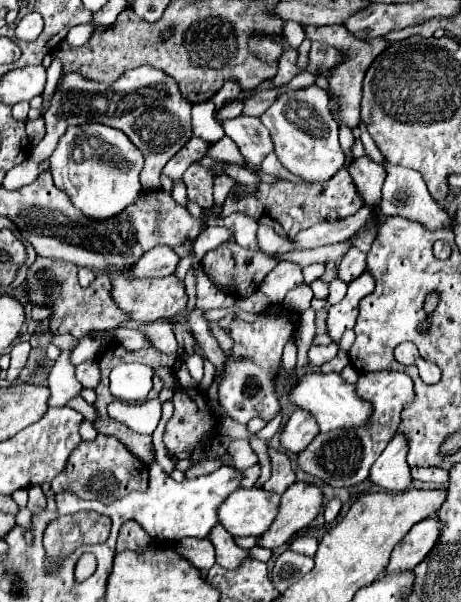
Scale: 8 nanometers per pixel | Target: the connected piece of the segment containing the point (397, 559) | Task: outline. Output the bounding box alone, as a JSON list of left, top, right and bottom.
[384,519,440,575]

